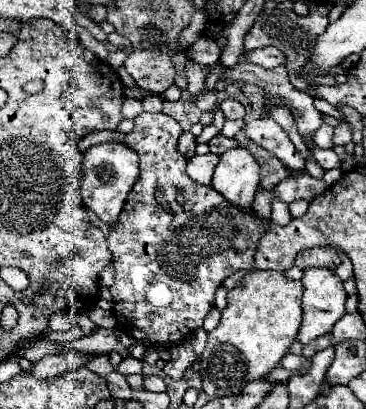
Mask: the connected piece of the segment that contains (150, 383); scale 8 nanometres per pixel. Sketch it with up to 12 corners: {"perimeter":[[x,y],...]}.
{"perimeter":[[146,376],[144,388],[160,393],[166,391],[166,384],[158,376]]}

